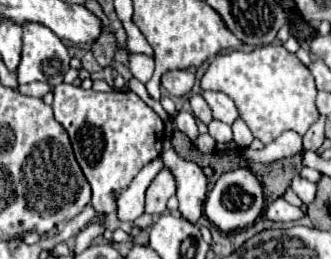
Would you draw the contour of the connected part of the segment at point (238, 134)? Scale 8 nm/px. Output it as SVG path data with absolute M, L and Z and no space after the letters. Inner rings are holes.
M235 120L233 122L233 140L239 144L239 146L249 146L251 142L253 142L253 134L251 134L251 130L243 124L243 120Z

